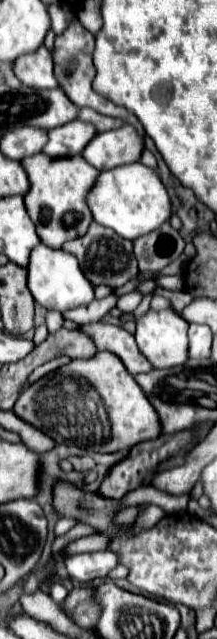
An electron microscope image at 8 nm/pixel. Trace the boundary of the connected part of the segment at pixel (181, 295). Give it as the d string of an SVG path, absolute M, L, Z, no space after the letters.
M156 289L156 295L164 295L164 297L168 297L170 301L172 301L172 305L174 305L174 311L182 311L186 305L190 305L192 303L192 295L188 293L188 291L168 291L168 289Z

